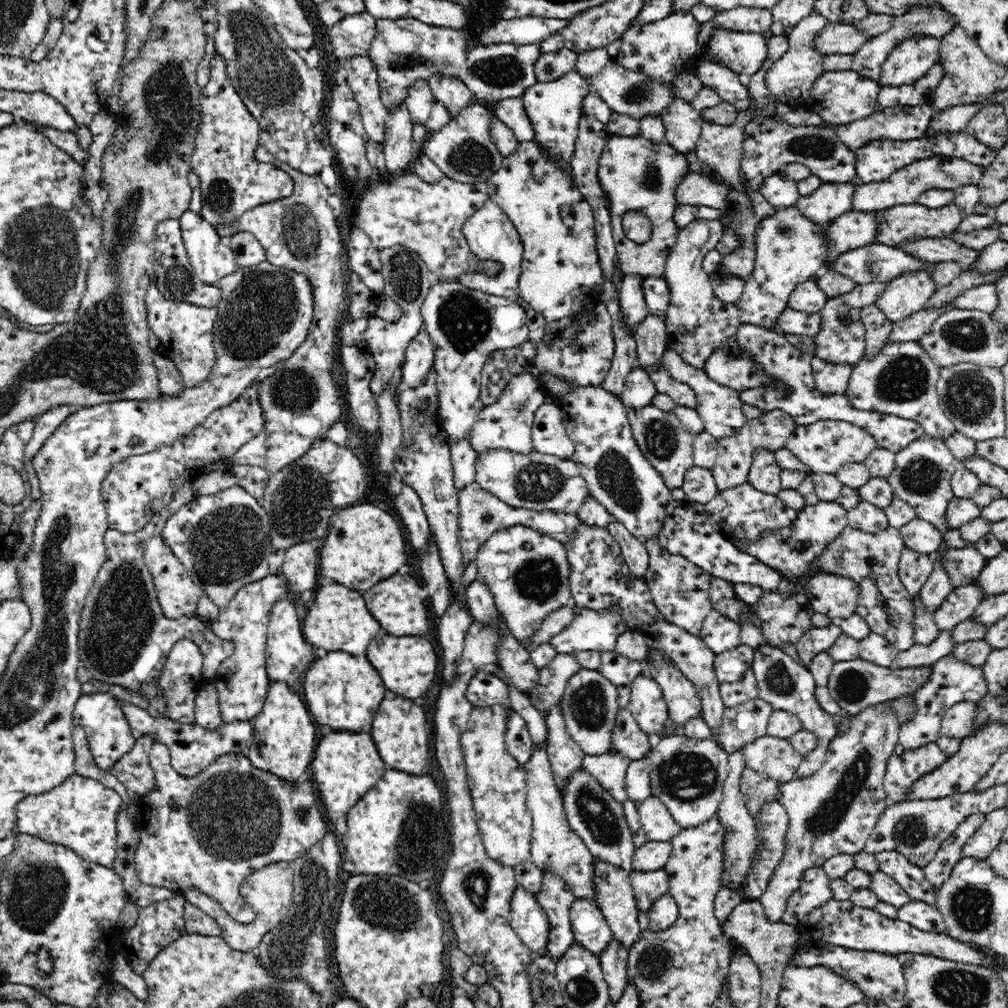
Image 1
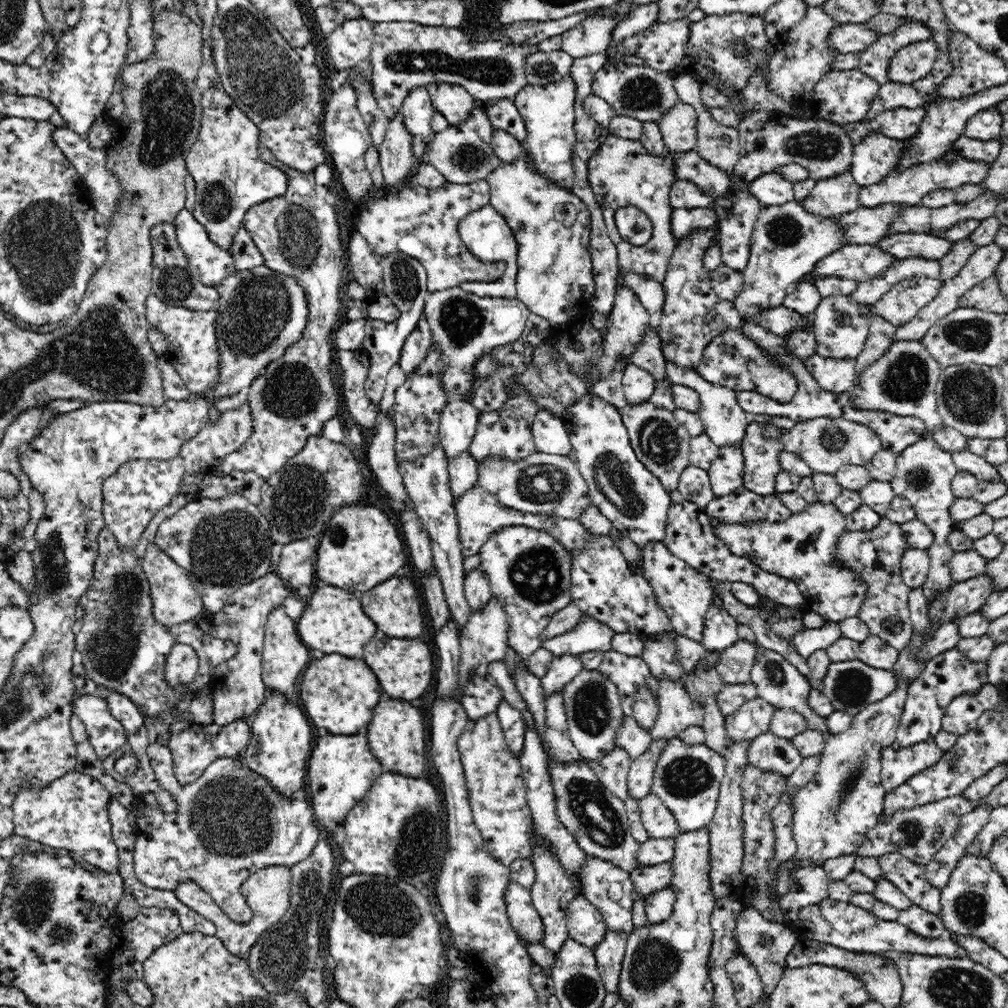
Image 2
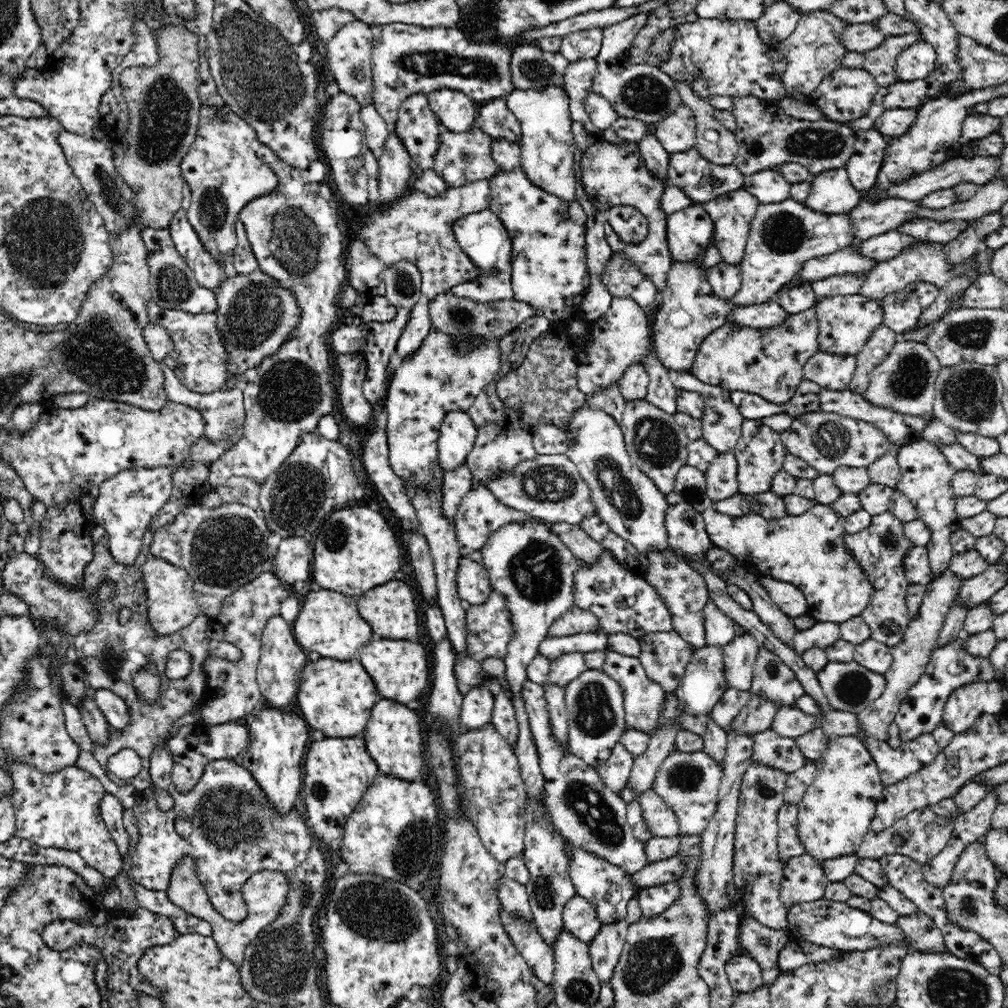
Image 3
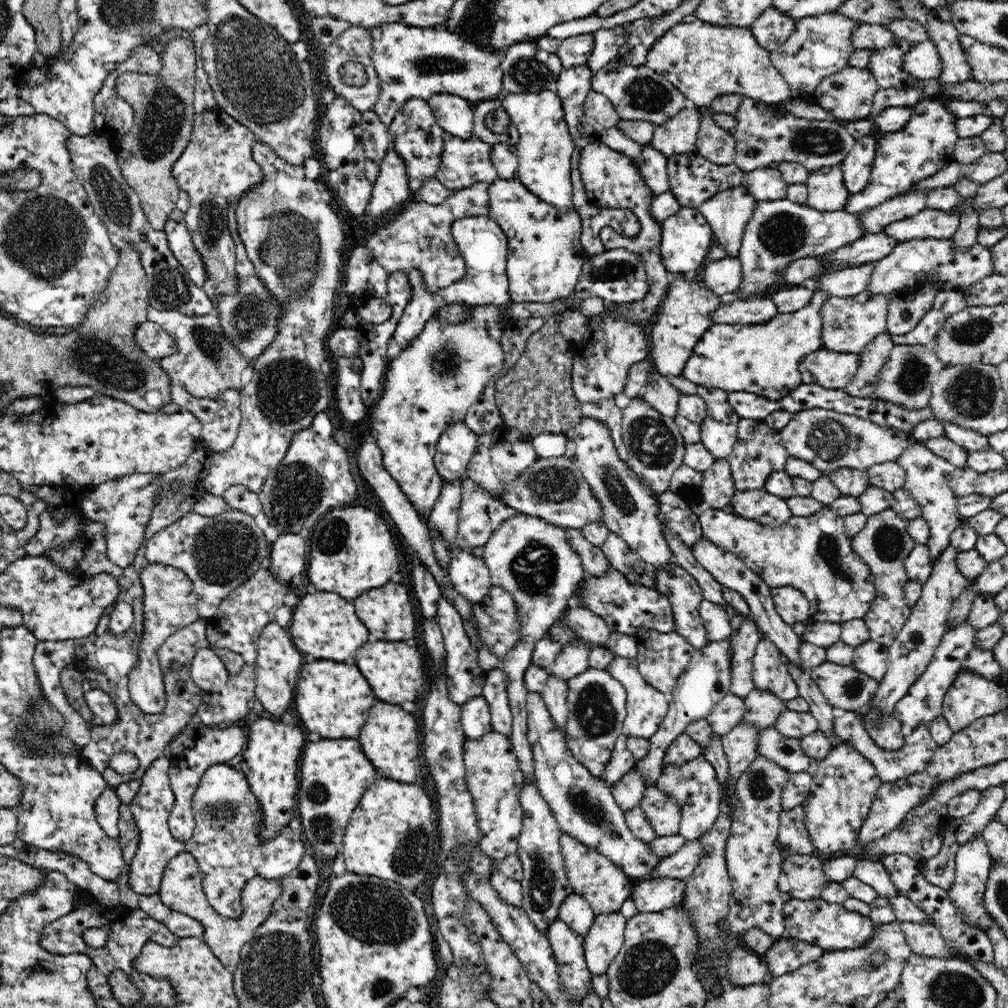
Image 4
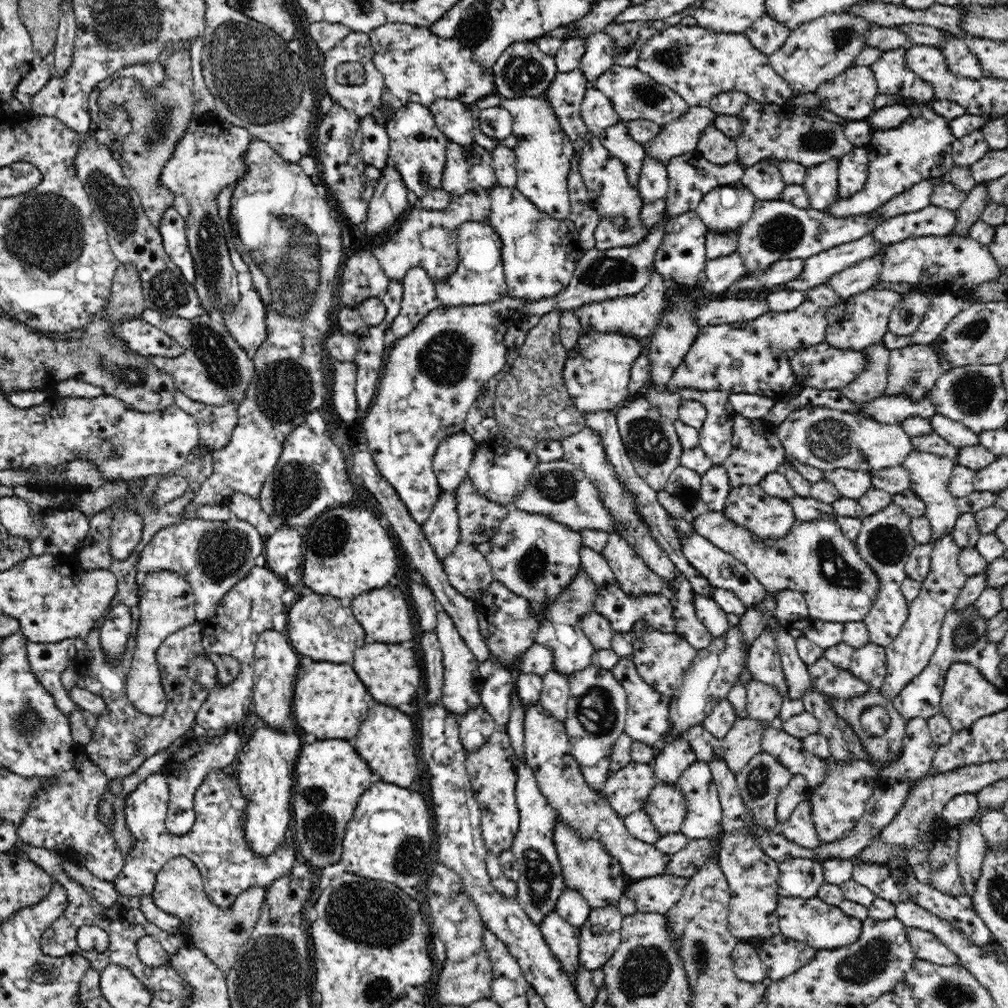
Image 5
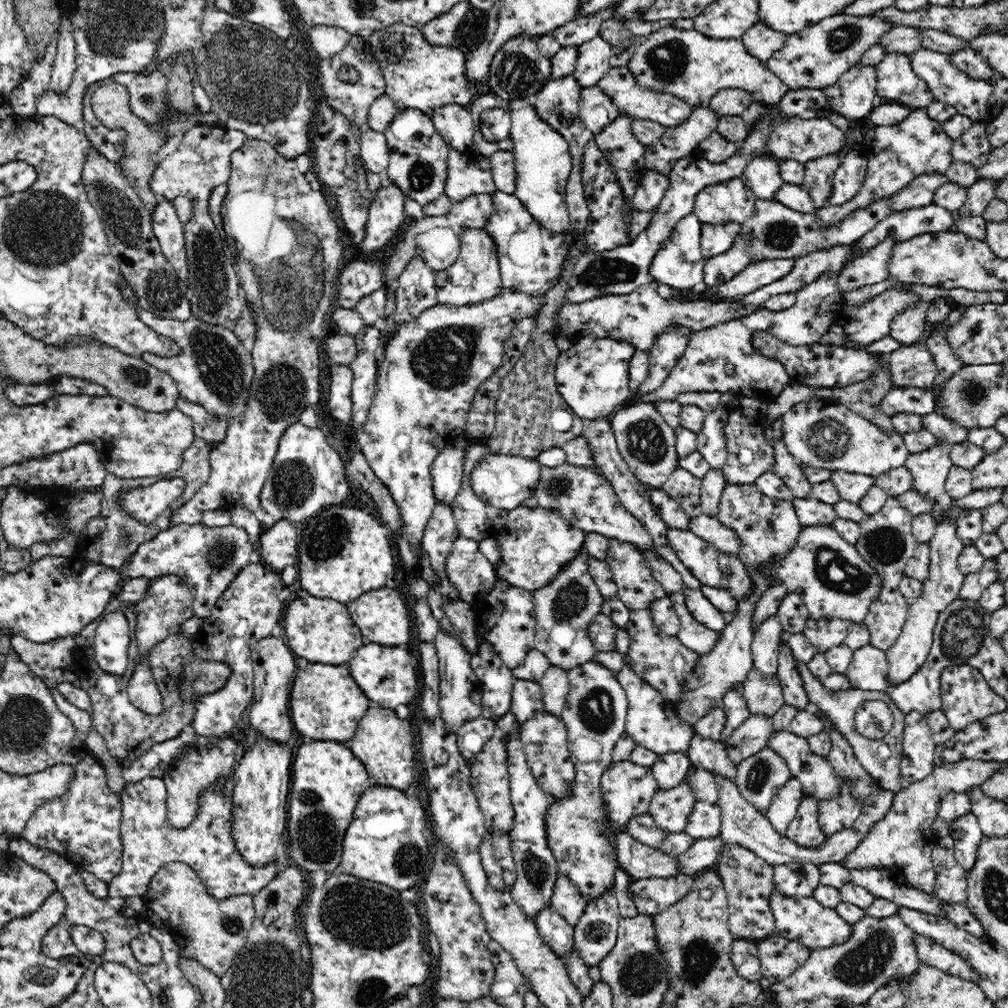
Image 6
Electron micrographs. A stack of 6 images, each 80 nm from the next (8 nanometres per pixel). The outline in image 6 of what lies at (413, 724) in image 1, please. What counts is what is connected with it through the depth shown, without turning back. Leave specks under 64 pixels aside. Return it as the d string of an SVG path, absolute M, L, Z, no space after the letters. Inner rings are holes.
M373 707L360 720L356 736L348 741L354 756L362 761L375 785L388 786L405 791L414 782L414 734L406 719L398 719L394 709Z

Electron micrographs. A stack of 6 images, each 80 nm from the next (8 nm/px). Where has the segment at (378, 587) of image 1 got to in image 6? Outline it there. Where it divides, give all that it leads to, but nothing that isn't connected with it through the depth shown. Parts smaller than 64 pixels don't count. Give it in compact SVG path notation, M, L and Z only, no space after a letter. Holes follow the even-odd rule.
M383 587L364 593L346 604L355 625L360 628L364 644L376 642L384 646L406 646L412 632L412 618L400 594L393 588Z

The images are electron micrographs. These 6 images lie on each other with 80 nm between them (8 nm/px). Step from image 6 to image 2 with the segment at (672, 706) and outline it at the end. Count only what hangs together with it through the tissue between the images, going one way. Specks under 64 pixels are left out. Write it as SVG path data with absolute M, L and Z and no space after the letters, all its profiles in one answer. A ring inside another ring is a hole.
M611 648L602 655L603 660L597 670L616 684L623 713L630 718L633 714L636 690L640 686L647 686L657 693L660 681L652 676L649 666L642 657L626 656Z

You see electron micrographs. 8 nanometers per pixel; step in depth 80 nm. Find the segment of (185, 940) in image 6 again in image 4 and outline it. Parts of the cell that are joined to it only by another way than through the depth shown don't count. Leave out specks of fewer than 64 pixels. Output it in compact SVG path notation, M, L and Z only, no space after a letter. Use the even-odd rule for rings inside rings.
M180 853L167 862L158 895L168 908L180 911L202 924L204 934L200 938L204 940L208 947L212 948L212 953L216 955L216 959L230 973L233 973L241 962L242 947L253 940L256 929L264 924L264 919L269 915L272 905L280 896L280 893L279 879L267 880L266 878L254 876L244 884L242 889L240 918L229 919L228 917L222 917L209 905L209 901L205 896L197 860L189 853Z

